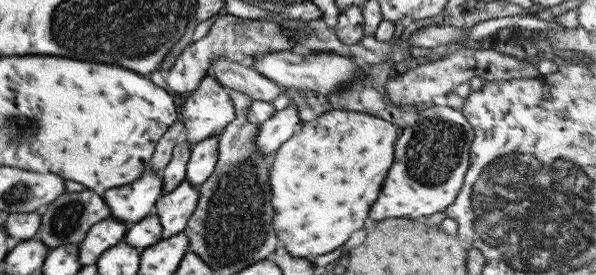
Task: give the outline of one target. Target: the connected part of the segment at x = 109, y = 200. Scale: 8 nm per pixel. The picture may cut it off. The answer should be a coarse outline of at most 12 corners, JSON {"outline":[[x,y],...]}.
{"outline":[[151,167],[101,196],[129,226],[152,213],[163,181]]}

